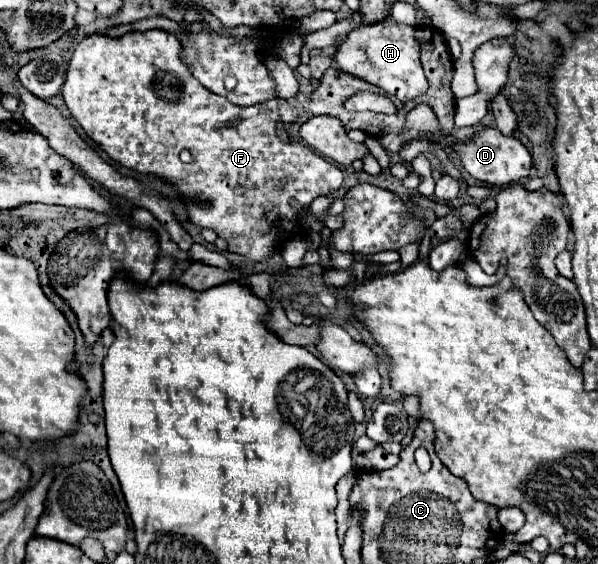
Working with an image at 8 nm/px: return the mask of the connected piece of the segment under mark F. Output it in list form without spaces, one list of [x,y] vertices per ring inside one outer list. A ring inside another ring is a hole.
[[[149,30],[149,32],[127,32],[125,36],[121,38],[109,38],[105,34],[91,34],[91,36],[85,36],[73,56],[71,56],[71,62],[69,62],[69,70],[67,70],[67,80],[63,84],[63,98],[65,98],[65,104],[67,108],[71,110],[71,116],[83,126],[83,130],[119,164],[127,166],[127,168],[135,168],[139,172],[151,172],[151,174],[157,174],[157,176],[163,176],[165,180],[169,182],[175,182],[175,186],[179,188],[179,194],[185,196],[187,200],[187,212],[189,212],[189,218],[191,222],[195,222],[197,226],[201,228],[211,228],[217,232],[217,236],[225,238],[229,242],[229,250],[231,252],[239,252],[243,254],[245,258],[249,260],[263,260],[267,258],[273,250],[277,250],[277,242],[283,242],[287,238],[291,238],[293,234],[299,232],[297,228],[297,216],[299,216],[299,210],[293,208],[289,204],[291,198],[297,198],[301,208],[307,208],[317,196],[323,196],[323,194],[329,194],[329,192],[335,192],[341,182],[343,182],[343,172],[327,162],[325,158],[317,156],[313,150],[309,150],[307,146],[301,146],[297,140],[293,140],[291,144],[285,144],[279,140],[277,136],[277,128],[275,124],[279,120],[283,120],[287,124],[287,130],[291,126],[291,122],[295,122],[297,118],[297,110],[287,102],[287,100],[281,100],[281,98],[273,98],[269,102],[263,102],[263,104],[255,104],[255,106],[237,106],[237,104],[231,104],[227,98],[223,96],[217,96],[215,92],[207,90],[205,86],[201,86],[195,76],[191,74],[191,70],[187,68],[187,64],[183,62],[181,58],[181,52],[183,52],[183,46],[181,42],[169,34],[169,32],[163,32],[163,30]],[[183,148],[189,148],[191,154],[195,156],[195,162],[193,164],[183,164],[181,158],[179,158],[179,152]]]

